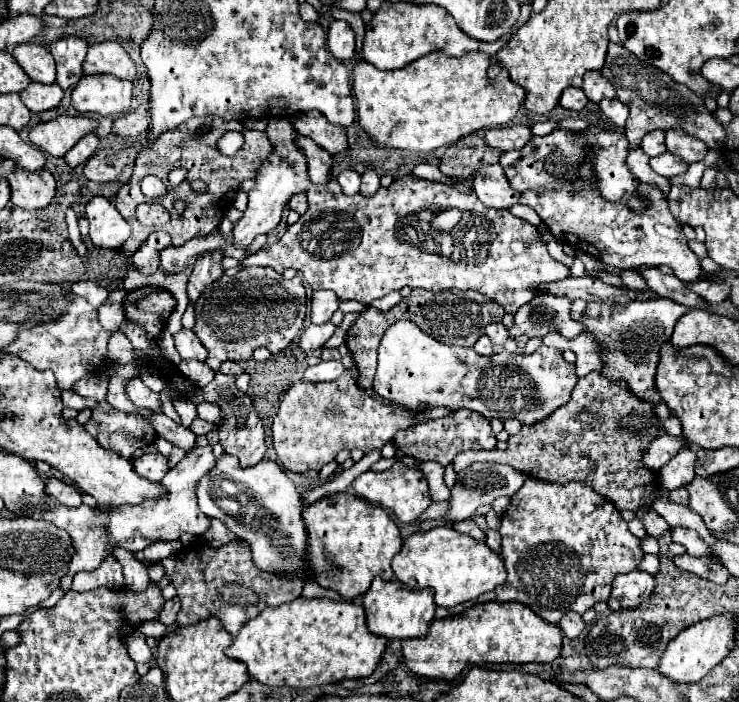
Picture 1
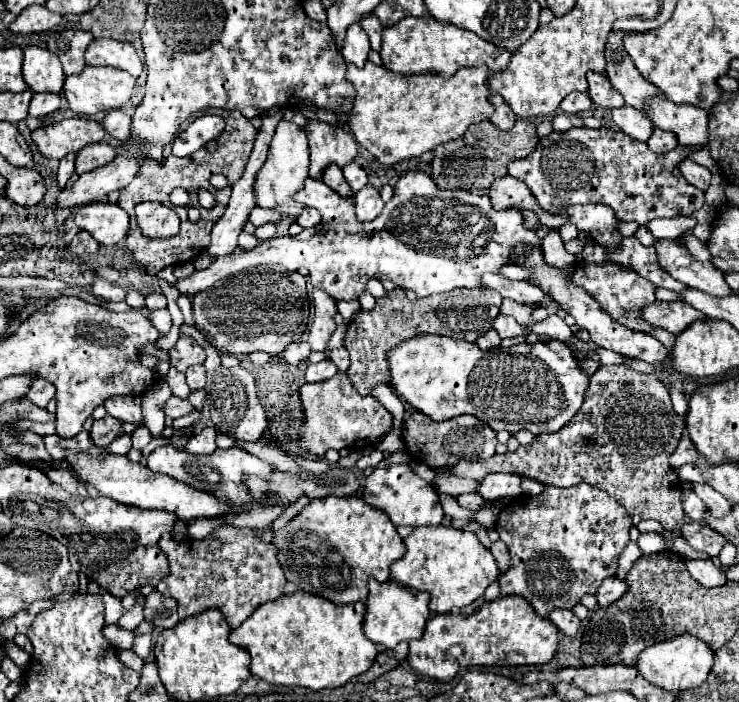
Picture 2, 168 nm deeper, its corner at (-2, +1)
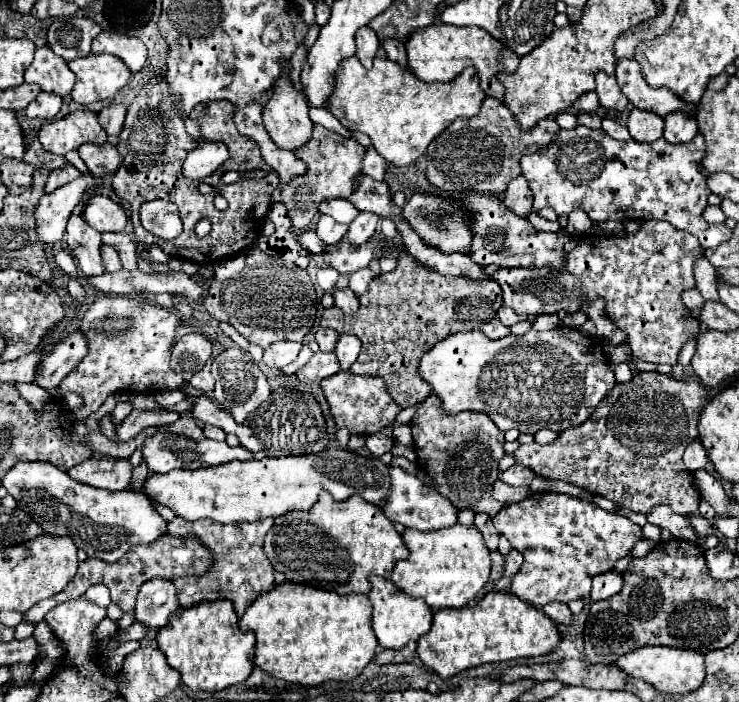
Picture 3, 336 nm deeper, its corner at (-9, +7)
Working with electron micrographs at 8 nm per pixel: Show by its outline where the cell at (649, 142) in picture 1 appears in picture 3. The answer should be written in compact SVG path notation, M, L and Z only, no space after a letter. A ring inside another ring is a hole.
M669 114L665 118L663 138L669 144L683 144L689 142L697 134L697 122L685 114Z

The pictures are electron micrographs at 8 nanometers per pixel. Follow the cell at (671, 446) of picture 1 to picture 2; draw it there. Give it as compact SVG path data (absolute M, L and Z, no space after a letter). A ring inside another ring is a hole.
M684 436L684 438L680 440L680 444L678 444L678 448L674 450L674 454L670 456L670 466L672 466L672 468L680 468L680 466L684 466L684 464L694 462L696 458L698 458L698 452L696 452L692 440L690 440L688 436Z

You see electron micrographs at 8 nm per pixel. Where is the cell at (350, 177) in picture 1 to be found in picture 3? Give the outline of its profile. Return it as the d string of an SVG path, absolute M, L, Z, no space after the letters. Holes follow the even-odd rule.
M369 148L363 156L363 174L375 178L375 180L383 180L385 174L385 160L373 150Z

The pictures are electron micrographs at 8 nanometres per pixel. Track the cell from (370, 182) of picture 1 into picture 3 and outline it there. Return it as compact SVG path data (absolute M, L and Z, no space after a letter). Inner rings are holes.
M359 212L359 216L349 224L349 232L347 238L353 246L361 246L363 242L367 242L379 224L379 216L373 212Z

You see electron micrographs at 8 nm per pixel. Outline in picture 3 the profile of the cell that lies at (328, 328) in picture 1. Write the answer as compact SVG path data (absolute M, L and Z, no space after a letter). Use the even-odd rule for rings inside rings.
M275 342L265 350L263 362L271 368L283 368L299 356L301 346L303 346L301 342Z

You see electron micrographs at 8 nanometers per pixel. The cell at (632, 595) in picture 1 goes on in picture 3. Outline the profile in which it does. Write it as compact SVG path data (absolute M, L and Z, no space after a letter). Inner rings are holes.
M611 570L609 574L601 574L593 578L593 588L591 588L591 600L605 600L613 594L617 594L623 586L623 576L617 570Z

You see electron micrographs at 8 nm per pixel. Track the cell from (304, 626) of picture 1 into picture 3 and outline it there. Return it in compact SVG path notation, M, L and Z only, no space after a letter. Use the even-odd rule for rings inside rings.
M285 582L275 586L273 592L263 594L249 606L249 610L239 620L243 632L251 630L257 636L255 644L255 664L269 672L275 678L297 682L303 686L319 686L329 680L353 680L361 674L361 670L373 660L377 650L377 638L371 628L371 602L367 596L339 596L327 590L319 590L305 584Z

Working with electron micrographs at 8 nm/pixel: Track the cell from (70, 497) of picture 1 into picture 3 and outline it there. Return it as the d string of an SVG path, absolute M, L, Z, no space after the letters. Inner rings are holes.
M89 458L77 466L73 466L67 474L83 484L107 490L125 490L131 482L131 460L129 458L113 458L113 460L95 460Z

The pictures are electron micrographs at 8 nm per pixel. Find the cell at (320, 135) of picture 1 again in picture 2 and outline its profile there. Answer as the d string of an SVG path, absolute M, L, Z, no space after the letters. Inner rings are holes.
M308 120L306 124L310 144L310 178L320 180L330 164L344 168L356 158L358 144L344 128L332 128L326 122Z

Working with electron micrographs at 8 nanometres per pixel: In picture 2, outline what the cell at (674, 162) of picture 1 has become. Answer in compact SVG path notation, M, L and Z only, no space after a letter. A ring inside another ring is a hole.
M684 160L684 162L680 164L680 170L682 170L684 178L686 178L692 186L696 186L696 188L700 188L700 190L708 190L710 180L712 180L712 174L710 174L708 168L704 168L704 166L700 166L700 164L692 162L692 160Z

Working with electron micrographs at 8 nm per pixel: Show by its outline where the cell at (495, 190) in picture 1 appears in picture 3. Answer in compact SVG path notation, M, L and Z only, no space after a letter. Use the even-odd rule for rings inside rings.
M517 176L509 182L503 194L503 204L517 216L527 216L533 210L533 196L523 176Z

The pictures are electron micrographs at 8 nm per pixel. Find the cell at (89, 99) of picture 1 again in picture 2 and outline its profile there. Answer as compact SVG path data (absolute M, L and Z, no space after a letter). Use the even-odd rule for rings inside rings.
M86 66L80 74L68 76L64 82L64 96L68 100L68 106L74 114L78 116L92 116L96 112L106 112L106 110L116 110L122 108L134 88L134 78L128 72L122 72L120 68L110 68L110 66Z

